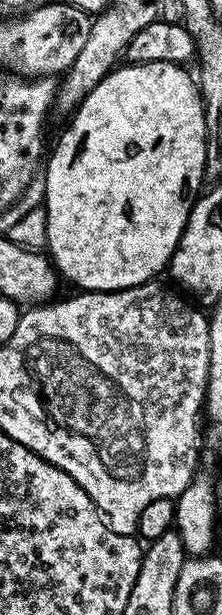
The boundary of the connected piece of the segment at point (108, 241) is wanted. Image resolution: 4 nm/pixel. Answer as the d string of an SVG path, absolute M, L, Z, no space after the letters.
M154 61L153 63L128 63L127 65L117 66L112 72L109 73L102 81L98 81L98 85L94 85L94 89L90 89L90 93L82 101L82 105L77 107L76 114L71 116L68 128L60 135L60 140L56 143L56 148L51 151L46 159L46 166L42 171L42 179L44 175L44 200L42 200L42 206L46 217L46 233L48 234L46 240L46 251L52 260L53 267L56 268L57 272L61 276L64 275L73 283L73 288L79 289L80 291L121 291L127 287L137 287L143 283L155 280L156 275L160 270L167 268L172 261L172 254L176 251L176 246L180 244L180 238L184 232L184 228L188 225L188 214L192 211L192 204L194 200L201 194L202 186L205 182L204 177L204 166L206 165L206 117L204 116L204 98L200 95L200 88L198 86L197 80L194 78L193 72L192 75L179 63L163 63L162 61Z

